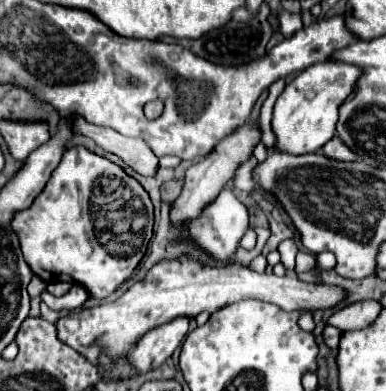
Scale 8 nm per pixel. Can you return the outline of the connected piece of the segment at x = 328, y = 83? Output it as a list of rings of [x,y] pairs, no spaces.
[[[325,61],[325,63],[307,67],[291,83],[287,83],[283,93],[275,101],[275,109],[273,109],[271,125],[277,141],[277,151],[285,151],[291,155],[319,151],[335,135],[339,105],[353,91],[359,75],[361,75],[361,69],[355,65]]]

